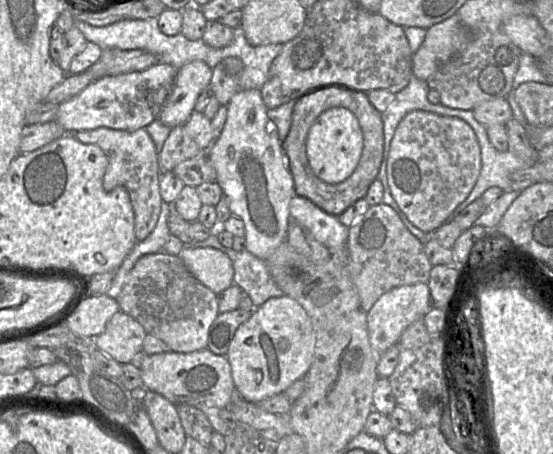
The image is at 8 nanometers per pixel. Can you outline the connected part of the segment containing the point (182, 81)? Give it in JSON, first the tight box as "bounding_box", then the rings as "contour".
{"bounding_box":[158,60,212,127],"contour":[[[193,60],[177,70],[170,95],[164,104],[158,119],[168,127],[183,125],[194,111],[199,94],[210,85],[212,69],[201,60]]]}

